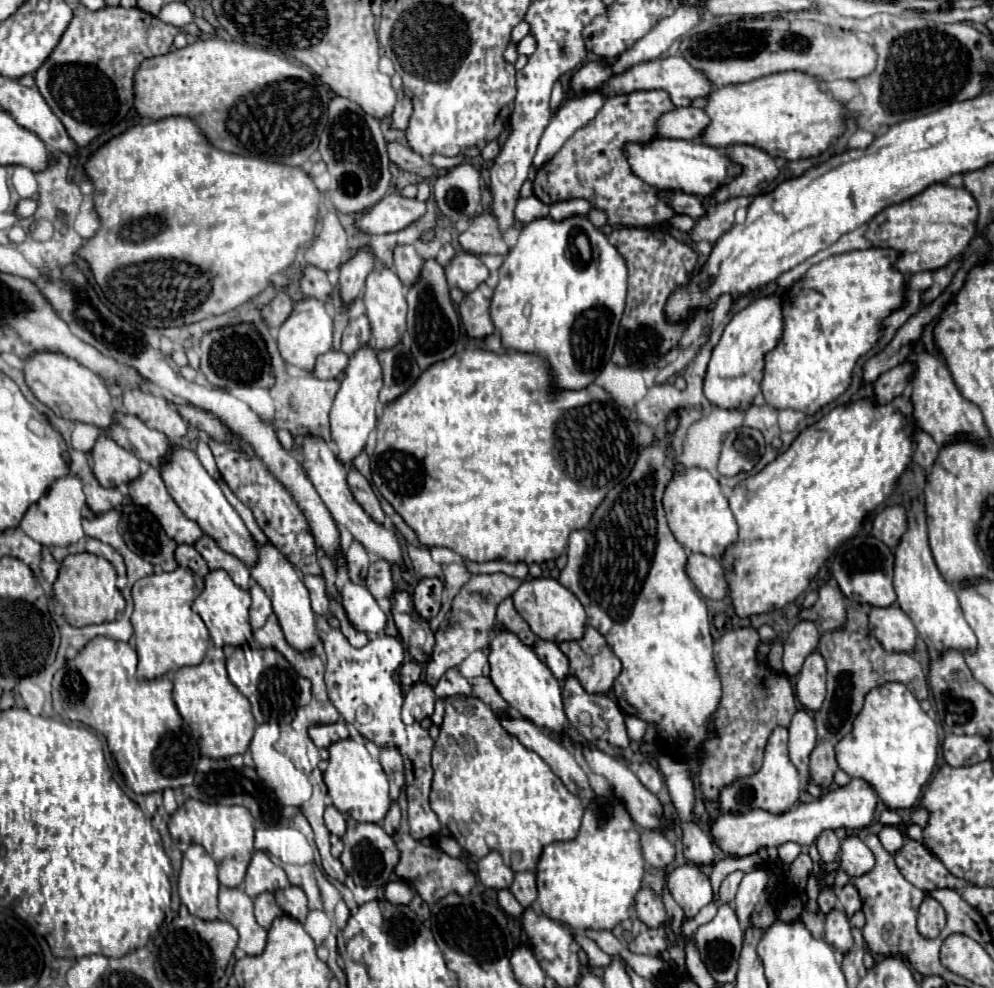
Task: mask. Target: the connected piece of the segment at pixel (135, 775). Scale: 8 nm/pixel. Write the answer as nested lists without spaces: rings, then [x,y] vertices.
[[[98,636],[56,672],[52,682],[54,710],[106,736],[125,784],[136,794],[190,786],[194,782],[200,750],[172,700],[172,680],[162,676],[140,682],[134,674],[136,650],[126,642]]]

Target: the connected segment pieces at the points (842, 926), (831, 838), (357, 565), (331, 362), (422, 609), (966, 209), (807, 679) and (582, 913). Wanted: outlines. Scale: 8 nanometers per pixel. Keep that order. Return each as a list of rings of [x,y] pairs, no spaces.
[[[832,910],[826,914],[824,930],[826,930],[824,938],[828,944],[832,944],[842,952],[848,952],[848,948],[852,946],[852,934],[850,934],[848,916],[842,910]]]
[[[824,830],[818,836],[816,846],[818,846],[818,852],[820,852],[824,862],[834,862],[836,854],[840,852],[840,840],[838,840],[838,836],[832,830]]]
[[[354,540],[346,552],[346,566],[348,566],[348,574],[350,574],[350,580],[354,584],[362,584],[364,578],[366,578],[366,572],[368,572],[368,564],[370,564],[370,558],[368,558],[368,552],[364,550],[364,546]]]
[[[330,350],[326,352],[324,356],[318,358],[318,364],[316,364],[316,370],[314,370],[314,376],[316,378],[322,378],[322,380],[328,380],[328,378],[336,378],[348,364],[348,356],[340,350]]]
[[[422,578],[414,588],[414,606],[422,618],[432,618],[440,610],[444,584],[438,578]]]
[[[932,184],[924,192],[884,208],[872,222],[866,238],[874,246],[894,248],[902,252],[902,258],[894,264],[902,274],[918,274],[926,270],[938,270],[948,262],[960,258],[970,240],[976,234],[978,204],[966,188],[950,188],[944,184]]]
[[[814,652],[806,658],[800,678],[796,682],[796,696],[806,710],[812,712],[820,710],[826,692],[824,684],[826,684],[826,664],[824,658],[818,652]]]
[[[614,794],[598,796],[586,806],[580,832],[574,840],[554,842],[542,850],[536,866],[536,904],[540,906],[542,914],[554,922],[570,926],[576,934],[582,934],[584,930],[612,930],[616,924],[630,918],[634,896],[642,888],[642,874],[644,858],[640,850],[640,834],[634,830],[632,818]]]

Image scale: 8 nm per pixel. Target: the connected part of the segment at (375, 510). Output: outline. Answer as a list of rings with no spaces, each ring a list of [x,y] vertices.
[[[350,466],[350,470],[348,470],[348,486],[350,486],[350,492],[352,492],[354,500],[356,500],[376,522],[382,524],[384,512],[382,512],[382,508],[380,508],[380,502],[378,502],[376,494],[372,492],[370,482],[368,482],[366,478],[362,478],[362,474],[360,474],[354,466]]]

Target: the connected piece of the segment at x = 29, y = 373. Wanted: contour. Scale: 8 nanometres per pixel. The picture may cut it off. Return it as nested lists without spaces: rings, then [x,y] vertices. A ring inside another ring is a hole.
[[[34,352],[28,356],[28,360],[24,360],[22,372],[32,394],[50,410],[54,410],[54,414],[66,420],[88,422],[98,428],[106,428],[112,422],[114,406],[108,388],[96,372],[84,368],[80,362],[64,356],[62,352]]]

